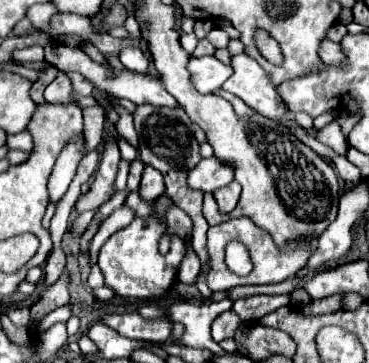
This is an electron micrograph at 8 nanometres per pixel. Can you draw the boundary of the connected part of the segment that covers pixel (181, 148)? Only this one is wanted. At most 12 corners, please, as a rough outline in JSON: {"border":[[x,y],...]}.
{"border":[[141,104],[133,112],[139,152],[163,174],[165,192],[193,220],[205,298],[209,270],[203,194],[185,188],[199,156],[181,106]]}

